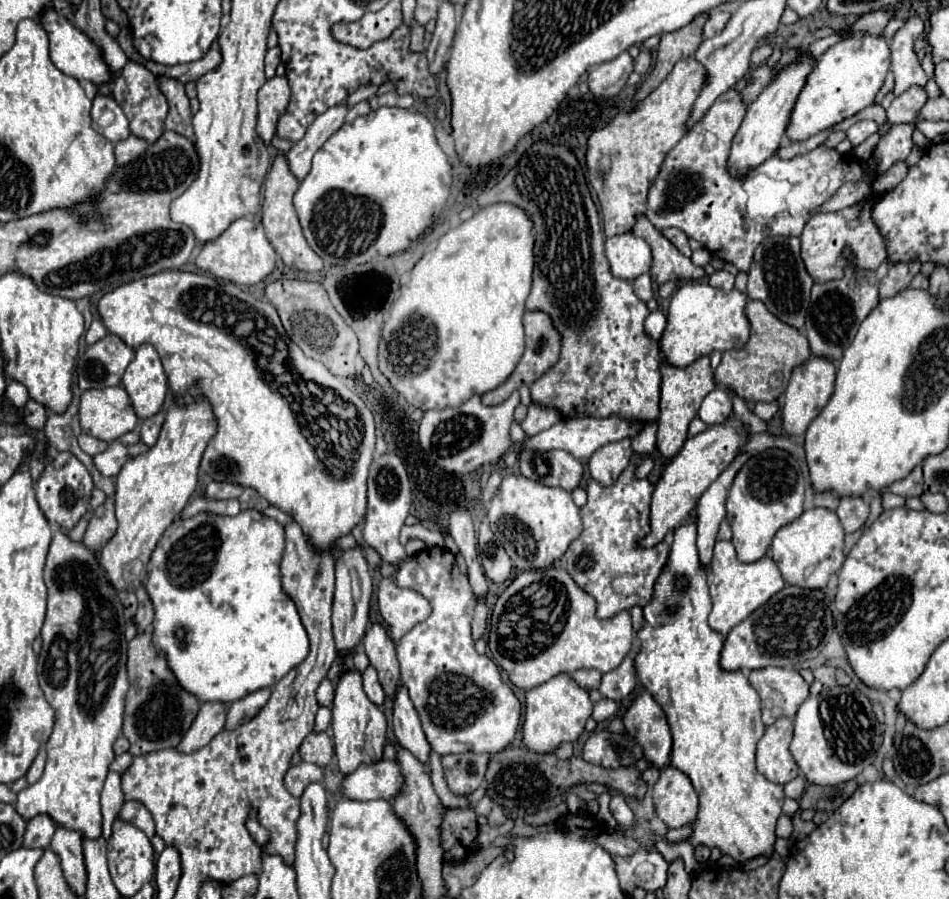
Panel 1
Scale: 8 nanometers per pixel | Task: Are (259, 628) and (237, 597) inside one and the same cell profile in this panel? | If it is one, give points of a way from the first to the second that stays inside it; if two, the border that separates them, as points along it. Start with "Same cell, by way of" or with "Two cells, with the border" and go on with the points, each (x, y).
Same cell, by way of (246, 613)

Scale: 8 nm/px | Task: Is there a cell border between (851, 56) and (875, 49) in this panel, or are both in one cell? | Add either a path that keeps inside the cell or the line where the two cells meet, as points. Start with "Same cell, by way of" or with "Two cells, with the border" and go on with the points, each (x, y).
Same cell, by way of (875, 54)

